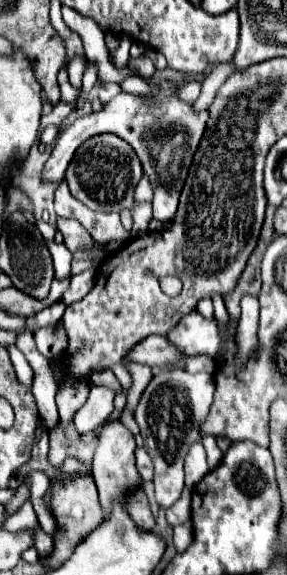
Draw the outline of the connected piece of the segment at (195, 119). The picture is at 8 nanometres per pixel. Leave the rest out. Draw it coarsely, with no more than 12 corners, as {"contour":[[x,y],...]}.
{"contour":[[176,89],[120,93],[56,141],[46,181],[62,181],[92,135],[134,147],[154,187],[154,219],[170,221],[208,111]]}

